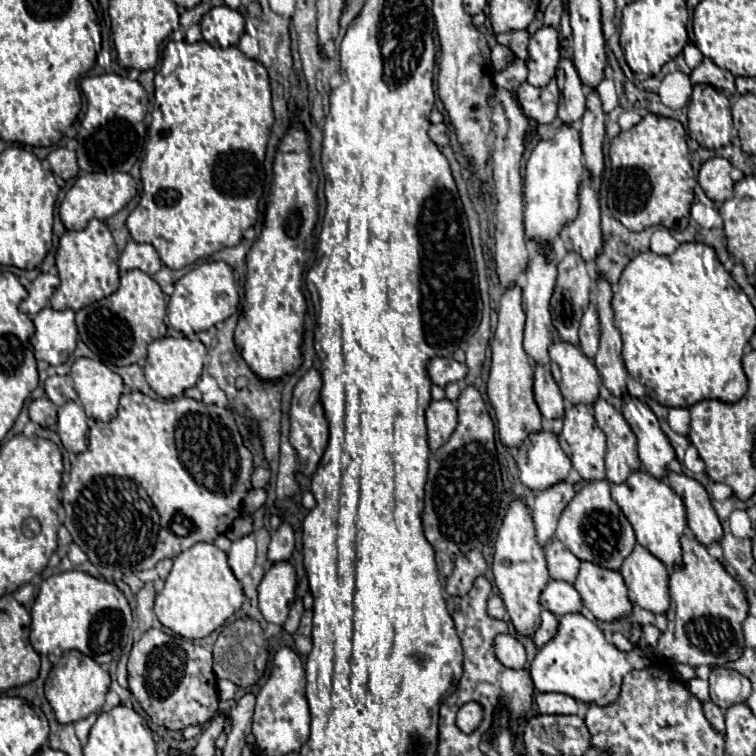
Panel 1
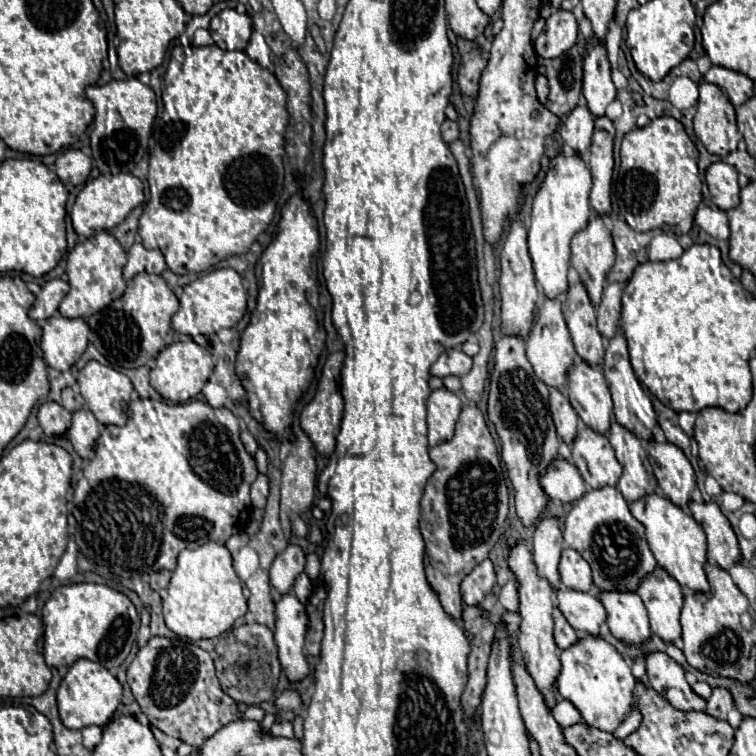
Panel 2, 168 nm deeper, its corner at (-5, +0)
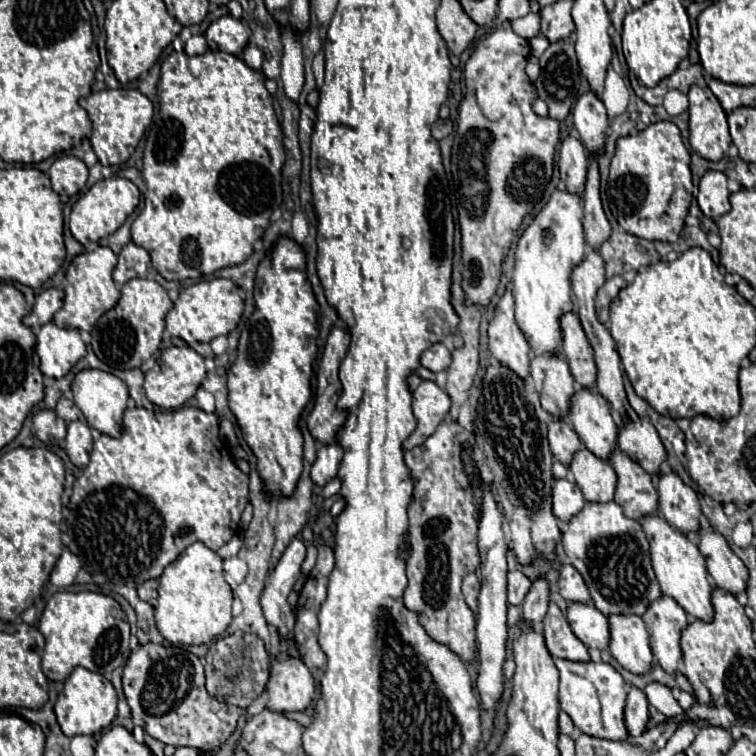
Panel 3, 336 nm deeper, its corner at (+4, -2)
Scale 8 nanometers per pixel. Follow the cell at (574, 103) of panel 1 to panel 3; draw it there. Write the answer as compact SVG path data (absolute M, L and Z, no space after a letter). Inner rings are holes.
M568 134L566 138L562 138L558 168L570 192L576 192L576 194L582 192L582 186L586 180L586 166L588 166L588 152L584 144L574 134Z

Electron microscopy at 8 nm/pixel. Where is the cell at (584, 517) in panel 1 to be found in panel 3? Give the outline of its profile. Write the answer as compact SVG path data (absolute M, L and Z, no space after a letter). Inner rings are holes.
M586 502L584 508L582 508L576 516L570 518L566 530L562 532L562 540L560 540L560 542L562 542L562 548L564 548L564 552L566 552L568 560L570 560L570 564L582 574L582 578L584 578L588 590L590 590L590 596L592 596L592 600L594 600L594 606L596 606L602 614L606 614L606 616L608 616L608 614L638 614L638 616L642 616L644 610L646 610L646 606L648 606L654 598L660 598L660 596L662 596L660 586L658 586L658 580L656 580L654 570L652 570L652 564L650 564L650 550L648 550L648 542L646 542L644 530L642 530L642 526L640 526L636 520L626 518L624 512L622 512L622 508L620 508L616 502Z

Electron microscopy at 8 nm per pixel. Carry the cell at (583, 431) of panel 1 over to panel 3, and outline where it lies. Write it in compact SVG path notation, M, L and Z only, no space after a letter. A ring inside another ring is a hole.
M582 446L570 462L570 470L578 488L590 502L608 502L614 498L616 472L608 460L598 458L586 446Z

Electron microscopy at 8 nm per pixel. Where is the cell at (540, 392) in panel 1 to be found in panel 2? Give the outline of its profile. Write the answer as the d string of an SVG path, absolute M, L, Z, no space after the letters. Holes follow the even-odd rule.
M551 388L549 404L551 404L551 416L553 416L553 422L555 422L557 434L561 436L561 440L565 444L571 444L575 440L575 432L577 432L577 426L579 426L577 412L571 408L565 394L561 394L555 388Z

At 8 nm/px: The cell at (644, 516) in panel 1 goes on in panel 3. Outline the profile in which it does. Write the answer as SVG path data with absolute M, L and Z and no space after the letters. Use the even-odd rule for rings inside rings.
M642 516L640 526L646 532L646 538L650 542L650 558L656 572L656 578L660 582L662 594L672 596L692 618L698 620L712 620L714 610L710 604L710 582L706 572L706 560L700 554L698 546L692 544L684 532L670 526L662 516Z

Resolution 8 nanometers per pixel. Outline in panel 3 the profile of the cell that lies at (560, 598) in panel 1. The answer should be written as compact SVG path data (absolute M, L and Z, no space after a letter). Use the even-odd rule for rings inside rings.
M568 602L566 618L572 632L590 648L608 648L608 620L592 604Z

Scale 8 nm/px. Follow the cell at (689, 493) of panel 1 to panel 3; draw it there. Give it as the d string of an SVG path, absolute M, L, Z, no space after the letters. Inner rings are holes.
M700 528L698 530L698 548L706 558L708 574L714 578L718 588L724 588L732 594L746 588L748 570L744 562L730 550L726 538L716 532L716 528Z

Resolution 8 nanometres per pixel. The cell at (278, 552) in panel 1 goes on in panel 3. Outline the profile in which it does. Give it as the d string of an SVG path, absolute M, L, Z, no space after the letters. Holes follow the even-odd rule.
M294 538L284 550L284 554L280 556L280 560L276 562L274 570L268 574L268 582L260 596L260 604L268 624L272 624L282 636L292 636L294 614L286 602L286 596L290 594L300 574L300 564L304 556L306 556L306 548L302 540Z

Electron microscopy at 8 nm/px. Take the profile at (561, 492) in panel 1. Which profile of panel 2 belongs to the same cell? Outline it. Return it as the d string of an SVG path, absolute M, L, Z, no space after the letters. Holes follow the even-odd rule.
M543 518L537 524L535 536L533 536L533 560L537 566L539 576L547 580L553 588L553 592L559 590L559 558L563 552L563 532L557 518Z

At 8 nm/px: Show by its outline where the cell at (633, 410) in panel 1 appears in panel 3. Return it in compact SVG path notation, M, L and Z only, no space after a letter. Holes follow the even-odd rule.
M676 472L658 474L658 508L666 522L682 532L696 532L700 528L698 496Z

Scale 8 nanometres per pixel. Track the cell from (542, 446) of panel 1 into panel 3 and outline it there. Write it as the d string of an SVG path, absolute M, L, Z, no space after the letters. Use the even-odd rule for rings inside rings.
M554 478L554 484L552 484L552 512L558 520L568 522L574 514L578 514L578 510L582 510L584 502L586 500L584 500L580 488L574 486L574 482L570 482L566 478Z

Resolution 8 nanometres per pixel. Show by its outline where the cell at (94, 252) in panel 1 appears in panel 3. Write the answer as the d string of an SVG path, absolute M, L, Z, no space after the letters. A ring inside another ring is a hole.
M98 246L92 252L82 252L72 258L66 268L66 290L64 290L64 306L54 314L54 324L62 328L78 328L78 330L92 330L94 322L110 310L118 298L120 290L112 280L112 270L116 266L116 254L108 246Z

